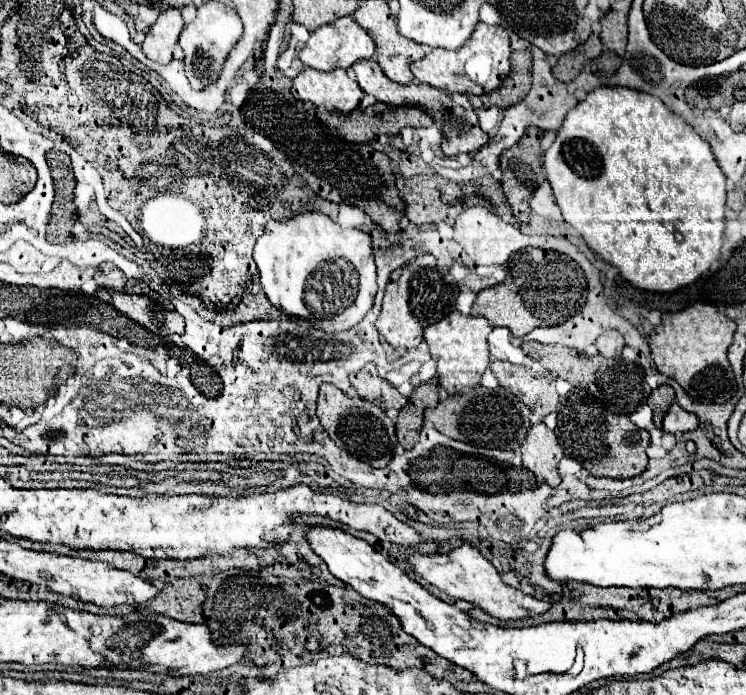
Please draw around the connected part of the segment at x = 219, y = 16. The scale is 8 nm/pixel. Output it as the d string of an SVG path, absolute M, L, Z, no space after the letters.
M205 1L197 7L197 17L183 27L181 31L181 47L185 51L185 69L193 89L201 89L215 81L221 71L221 63L225 61L231 47L243 35L243 23L235 9L219 3L219 1Z

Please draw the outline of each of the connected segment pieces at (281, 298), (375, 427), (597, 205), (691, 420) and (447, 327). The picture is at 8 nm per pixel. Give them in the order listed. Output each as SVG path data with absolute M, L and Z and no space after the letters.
M305 211L305 213L297 213L297 217L287 217L285 221L269 221L265 225L263 235L255 243L253 259L257 263L261 285L267 299L277 309L283 309L287 315L303 317L311 321L313 327L325 333L351 329L373 307L373 297L377 293L377 283L375 283L377 267L375 267L371 237L359 229L339 227L325 213Z
M323 383L319 387L317 417L323 425L323 429L329 433L331 441L337 447L347 449L357 459L369 463L371 467L387 467L387 463L391 461L393 449L397 445L395 425L379 405L373 405L371 401L365 401L361 397L349 397L335 385Z
M601 85L595 91L589 91L583 101L579 101L567 115L557 131L557 139L553 145L545 151L543 155L543 167L547 171L547 179L553 187L555 201L563 213L563 219L573 225L589 249L593 249L597 255L601 255L607 263L615 265L621 271L621 277L629 281L633 287L645 289L645 291L657 291L657 293L669 293L681 287L691 285L695 279L705 273L715 259L721 255L721 239L723 239L723 229L725 229L725 175L719 169L709 145L699 137L697 131L689 123L685 123L679 115L675 115L661 99L633 91L629 87L611 87L611 85Z
M673 401L673 405L669 407L669 411L663 417L663 429L669 433L685 433L685 431L693 431L699 425L697 417L685 409L679 407L677 401Z
M459 311L449 313L449 317L443 317L441 321L425 329L425 341L431 349L431 357L437 361L439 385L449 395L457 395L465 389L473 389L479 385L483 371L489 367L489 351L487 351L489 333L491 325L485 317L475 317L475 315L465 317Z

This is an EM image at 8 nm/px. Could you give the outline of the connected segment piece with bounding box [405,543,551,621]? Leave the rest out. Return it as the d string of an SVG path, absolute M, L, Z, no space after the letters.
M461 545L449 553L409 553L405 559L405 565L409 569L413 569L415 575L423 577L429 585L445 591L447 595L455 597L455 599L465 599L471 601L475 605L479 605L483 611L487 611L489 615L497 617L497 619L523 619L529 615L539 615L545 613L545 609L549 609L551 605L545 601L537 601L531 595L525 595L509 585L505 585L501 581L501 575L497 573L497 569L493 567L491 561L487 561L481 551L473 545Z

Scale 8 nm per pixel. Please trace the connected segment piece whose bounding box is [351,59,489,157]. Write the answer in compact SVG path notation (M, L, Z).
M365 59L365 61L357 61L357 65L351 67L355 71L355 79L359 83L359 87L365 91L365 93L371 93L377 97L377 101L383 101L387 105L415 105L415 107L423 107L427 113L431 113L433 121L437 123L437 127L443 131L443 153L453 157L453 155L459 155L459 153L471 153L471 151L477 151L479 147L483 147L487 143L487 135L479 129L477 125L477 115L473 109L463 109L459 105L453 105L443 91L439 89L433 89L425 83L409 83L409 85L401 85L401 83L395 83L391 81L389 77L385 77L385 73L381 71L381 67L377 65L375 59Z

